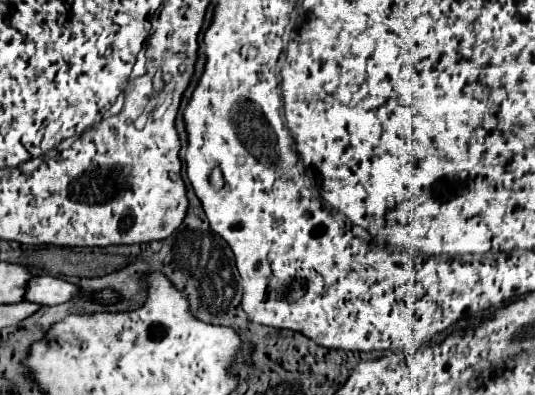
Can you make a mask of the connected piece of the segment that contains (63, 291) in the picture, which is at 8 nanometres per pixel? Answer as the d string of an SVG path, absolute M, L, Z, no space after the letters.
M43 275L43 277L29 279L23 299L37 305L59 305L59 303L69 301L75 295L75 291L77 291L75 285L57 277Z

